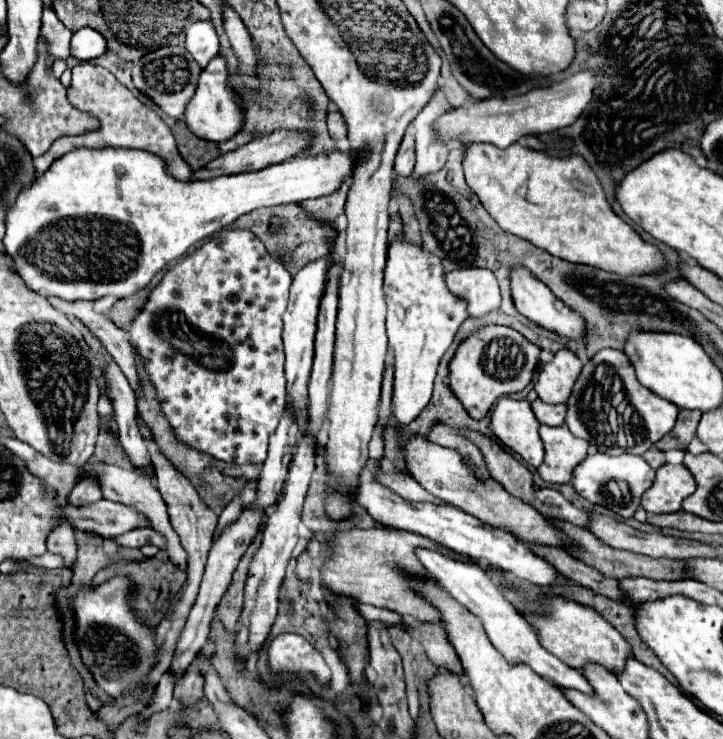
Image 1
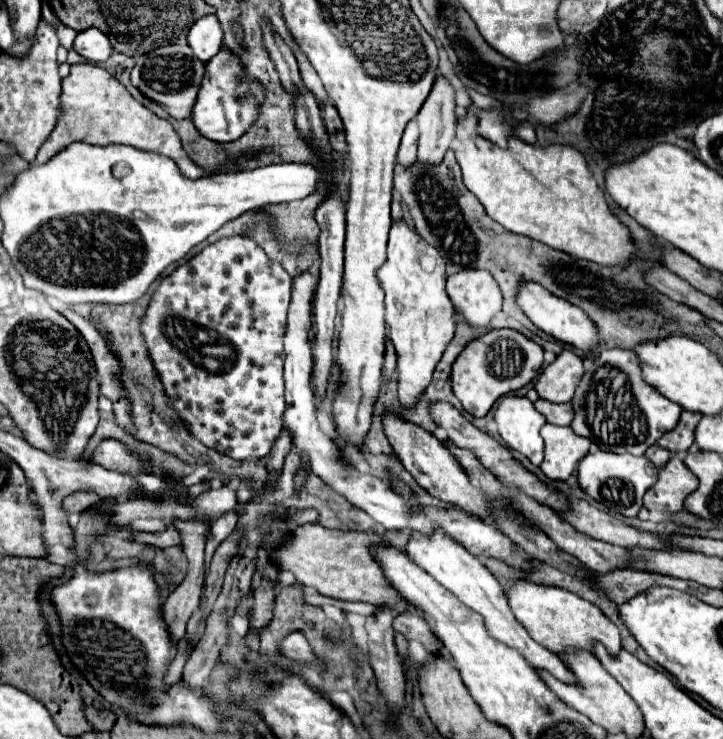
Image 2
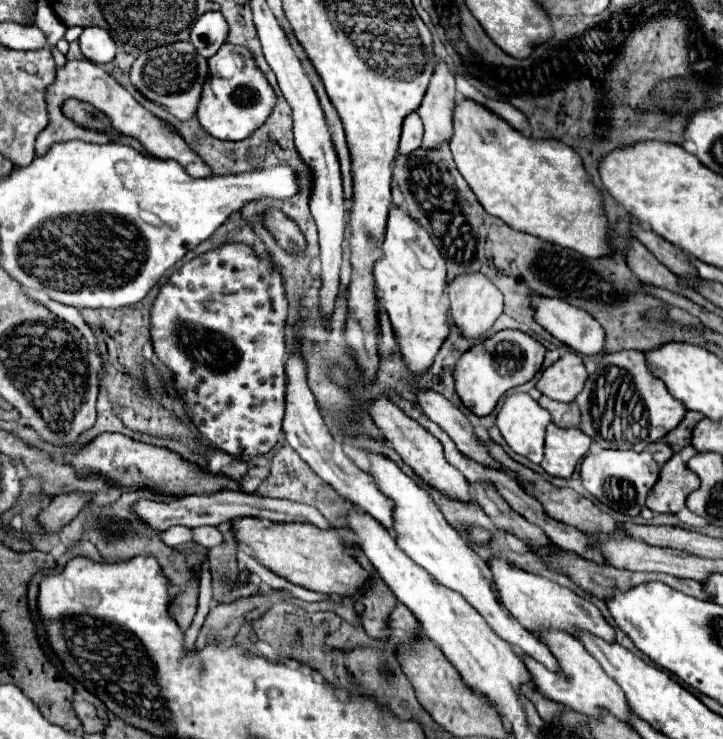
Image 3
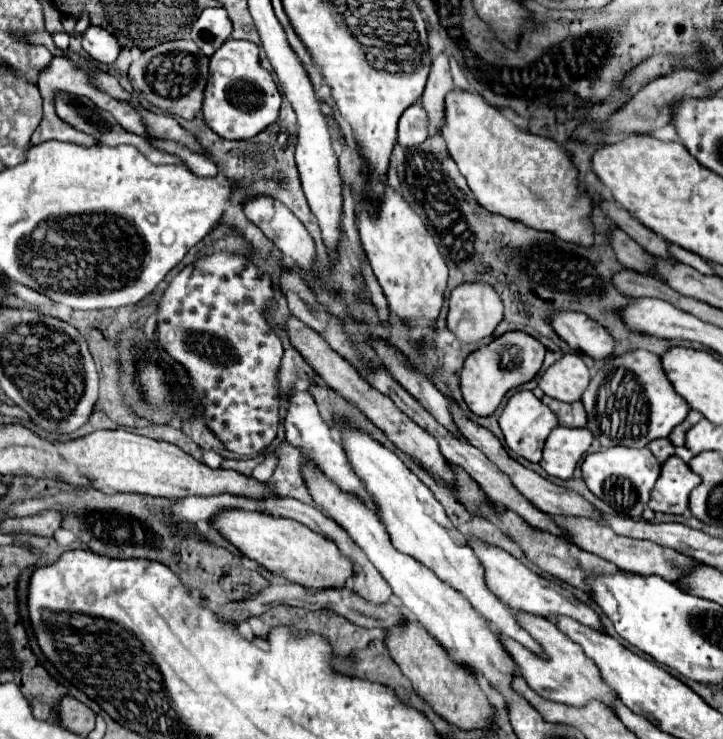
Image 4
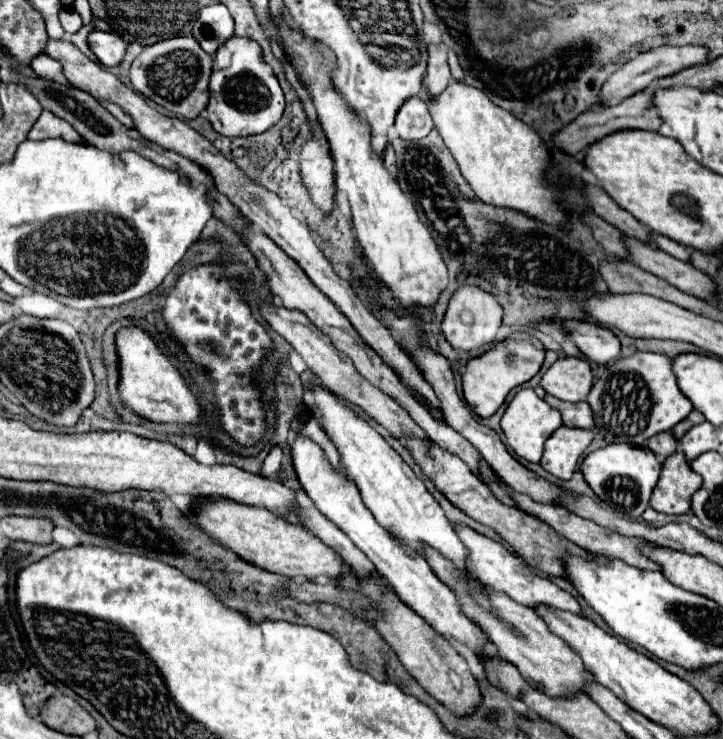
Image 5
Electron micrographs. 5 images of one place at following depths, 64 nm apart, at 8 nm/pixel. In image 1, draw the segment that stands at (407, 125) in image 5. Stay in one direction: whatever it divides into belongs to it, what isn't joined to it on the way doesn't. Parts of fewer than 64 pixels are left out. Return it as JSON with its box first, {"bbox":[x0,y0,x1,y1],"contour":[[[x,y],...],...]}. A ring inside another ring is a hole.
{"bbox":[394,132,416,176],"contour":[[[406,132],[404,140],[400,144],[398,156],[396,156],[394,172],[400,174],[400,176],[410,176],[412,170],[414,170],[414,162],[416,162],[416,156],[414,156],[414,138],[412,138],[412,132]]]}

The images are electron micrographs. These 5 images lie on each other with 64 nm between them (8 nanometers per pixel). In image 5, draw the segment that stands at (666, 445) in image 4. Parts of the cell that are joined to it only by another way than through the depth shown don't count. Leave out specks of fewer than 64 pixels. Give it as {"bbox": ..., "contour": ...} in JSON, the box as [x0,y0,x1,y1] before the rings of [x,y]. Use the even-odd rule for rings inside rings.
{"bbox":[646,432,678,460],"contour":[[[664,432],[664,434],[658,434],[658,436],[654,436],[652,440],[648,440],[646,446],[648,446],[650,450],[654,450],[654,454],[656,454],[660,460],[664,460],[664,458],[668,458],[670,454],[676,452],[678,440],[674,438],[672,432]]]}

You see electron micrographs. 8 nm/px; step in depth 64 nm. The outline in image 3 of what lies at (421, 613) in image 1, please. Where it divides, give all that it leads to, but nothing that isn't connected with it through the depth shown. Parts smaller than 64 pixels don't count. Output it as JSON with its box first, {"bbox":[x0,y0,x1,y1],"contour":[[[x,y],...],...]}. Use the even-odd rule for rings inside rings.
{"bbox":[230,516,368,596],"contour":[[[254,516],[230,520],[230,530],[236,536],[238,544],[248,544],[250,554],[260,564],[264,564],[274,574],[286,578],[288,582],[304,586],[308,590],[328,596],[354,596],[364,586],[364,580],[368,580],[368,574],[364,574],[362,566],[354,560],[352,550],[342,544],[336,532],[324,532],[316,526],[298,522],[276,522],[264,526],[264,522]]]}

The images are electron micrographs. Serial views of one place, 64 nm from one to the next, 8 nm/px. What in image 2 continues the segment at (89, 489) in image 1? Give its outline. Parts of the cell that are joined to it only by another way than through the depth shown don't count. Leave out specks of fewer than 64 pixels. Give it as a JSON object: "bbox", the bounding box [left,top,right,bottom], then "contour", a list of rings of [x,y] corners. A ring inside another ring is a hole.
{"bbox":[62,492,100,516],"contour":[[[72,492],[70,496],[66,496],[62,500],[62,510],[66,512],[66,516],[80,516],[80,512],[84,512],[86,508],[90,508],[94,502],[98,502],[100,496],[94,492]]]}

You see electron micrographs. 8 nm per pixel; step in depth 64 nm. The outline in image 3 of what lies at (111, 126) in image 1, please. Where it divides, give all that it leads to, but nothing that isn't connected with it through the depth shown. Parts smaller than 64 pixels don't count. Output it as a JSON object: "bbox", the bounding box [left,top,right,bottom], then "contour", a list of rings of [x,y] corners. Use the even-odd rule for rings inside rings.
{"bbox":[36,60,212,178],"contour":[[[68,60],[64,66],[56,68],[56,82],[52,82],[52,86],[48,86],[48,126],[36,136],[36,152],[38,154],[44,154],[56,142],[68,142],[68,140],[84,140],[84,142],[92,142],[92,144],[108,142],[106,134],[98,134],[92,130],[80,128],[78,124],[74,124],[72,120],[62,116],[60,106],[70,96],[90,102],[94,108],[98,108],[112,120],[114,130],[118,130],[120,134],[138,138],[144,144],[144,148],[150,150],[150,154],[154,154],[158,158],[172,158],[172,160],[180,162],[190,176],[206,178],[208,174],[212,174],[212,170],[208,170],[208,166],[204,166],[204,162],[200,162],[200,158],[196,158],[196,154],[192,154],[192,150],[188,150],[188,144],[178,134],[174,134],[160,118],[156,118],[146,108],[142,108],[112,76],[108,76],[98,64],[94,64],[90,60]]]}

